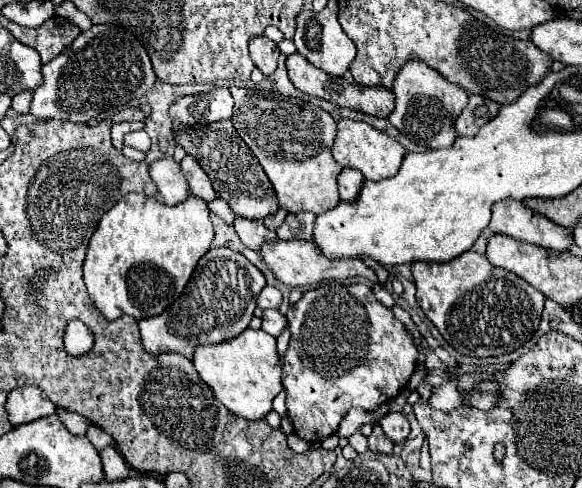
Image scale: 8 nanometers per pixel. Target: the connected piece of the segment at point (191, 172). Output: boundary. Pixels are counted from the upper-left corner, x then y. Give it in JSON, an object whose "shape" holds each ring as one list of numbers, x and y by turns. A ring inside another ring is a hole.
{"shape":[[187,155,183,161,181,161,181,171,183,175,187,177,189,181,189,187,191,191,201,197,205,203,211,203,215,199,215,191,211,187,211,181,207,179,205,171,199,167,199,163,195,163,195,159,191,155]]}

